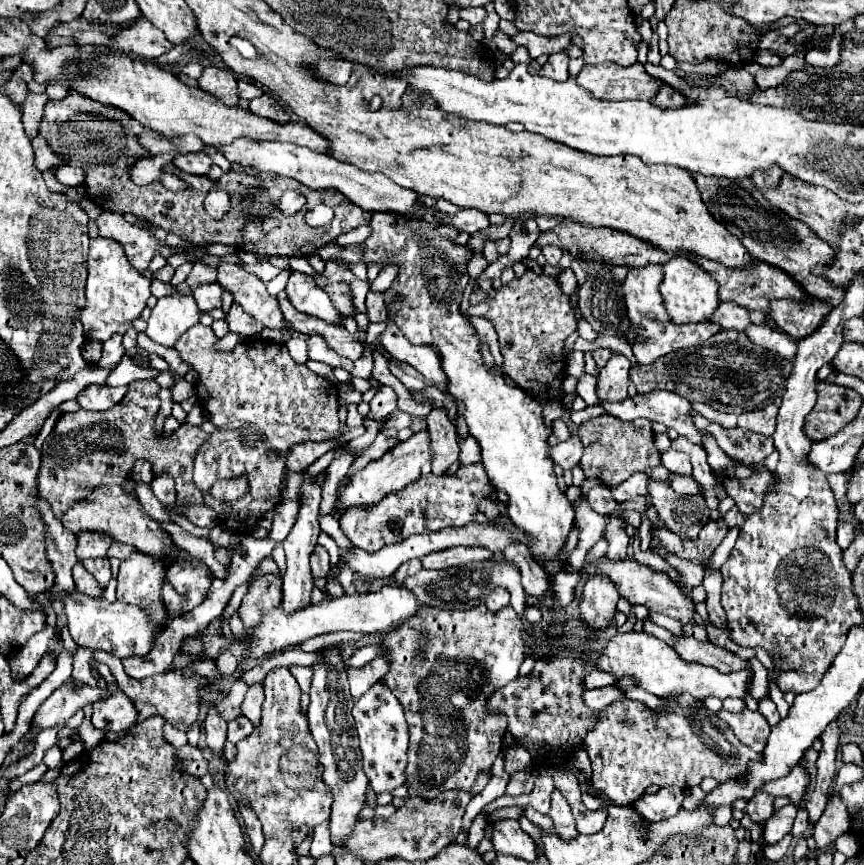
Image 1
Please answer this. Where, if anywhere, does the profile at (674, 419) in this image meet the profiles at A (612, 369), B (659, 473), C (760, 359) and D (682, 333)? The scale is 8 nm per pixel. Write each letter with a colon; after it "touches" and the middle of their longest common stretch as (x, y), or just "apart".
A: touches (614, 401)
B: apart
C: touches (670, 391)
D: apart

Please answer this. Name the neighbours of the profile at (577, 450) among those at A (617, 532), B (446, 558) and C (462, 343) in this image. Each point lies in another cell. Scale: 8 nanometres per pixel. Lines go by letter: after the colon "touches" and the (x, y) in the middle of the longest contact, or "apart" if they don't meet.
A: apart
B: apart
C: touches (551, 457)

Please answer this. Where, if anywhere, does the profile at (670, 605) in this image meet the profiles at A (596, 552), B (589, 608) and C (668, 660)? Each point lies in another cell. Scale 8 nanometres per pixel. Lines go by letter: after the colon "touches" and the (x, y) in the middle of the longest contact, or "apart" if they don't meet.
A: touches (599, 557)
B: touches (612, 582)
C: apart

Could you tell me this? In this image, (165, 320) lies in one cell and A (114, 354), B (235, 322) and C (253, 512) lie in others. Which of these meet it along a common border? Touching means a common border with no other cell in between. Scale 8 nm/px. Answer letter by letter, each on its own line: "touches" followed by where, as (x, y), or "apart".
A: apart
B: apart
C: touches (185, 333)

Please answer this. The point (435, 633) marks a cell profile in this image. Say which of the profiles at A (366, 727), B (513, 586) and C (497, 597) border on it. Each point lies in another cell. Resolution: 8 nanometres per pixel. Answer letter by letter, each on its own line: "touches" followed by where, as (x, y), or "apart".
A: touches (406, 723)
B: touches (453, 609)
C: touches (495, 611)

